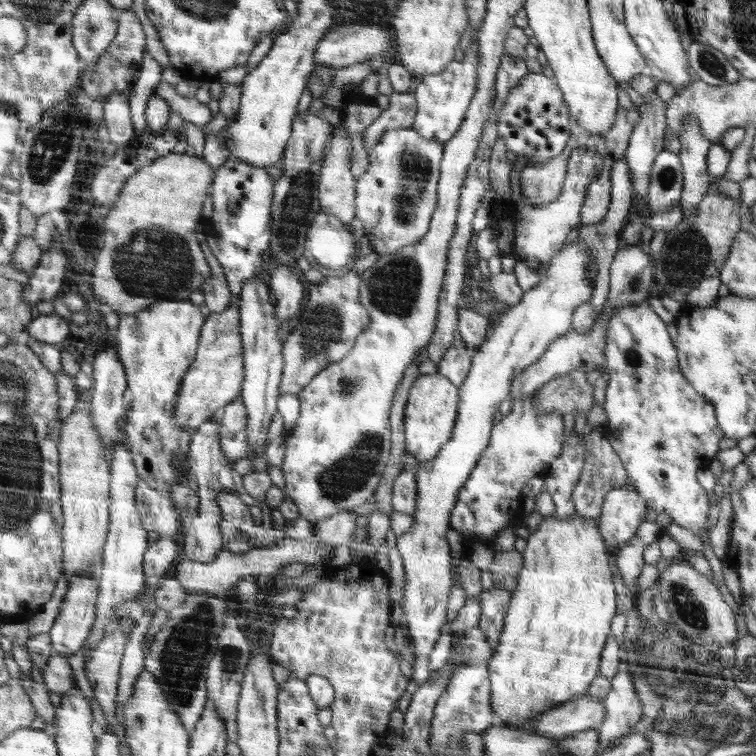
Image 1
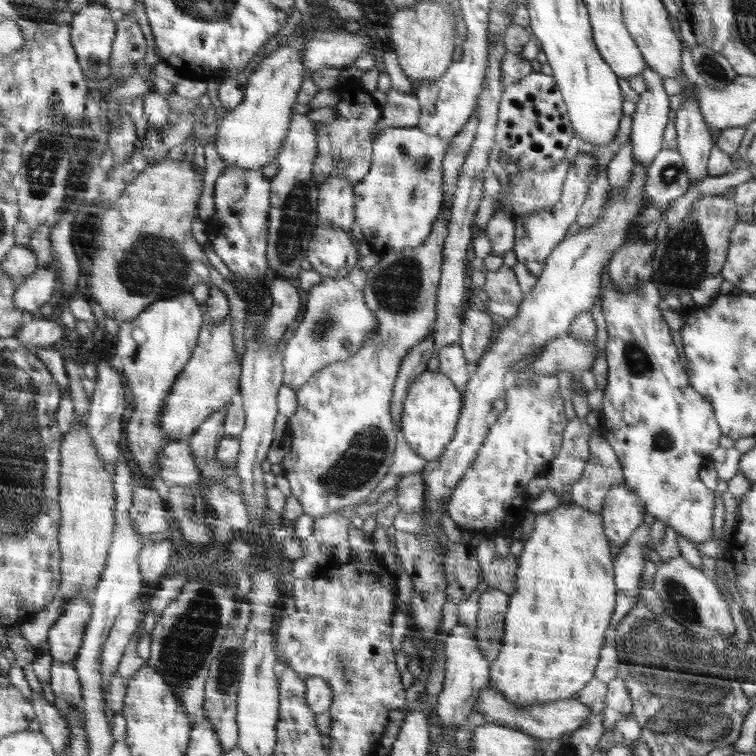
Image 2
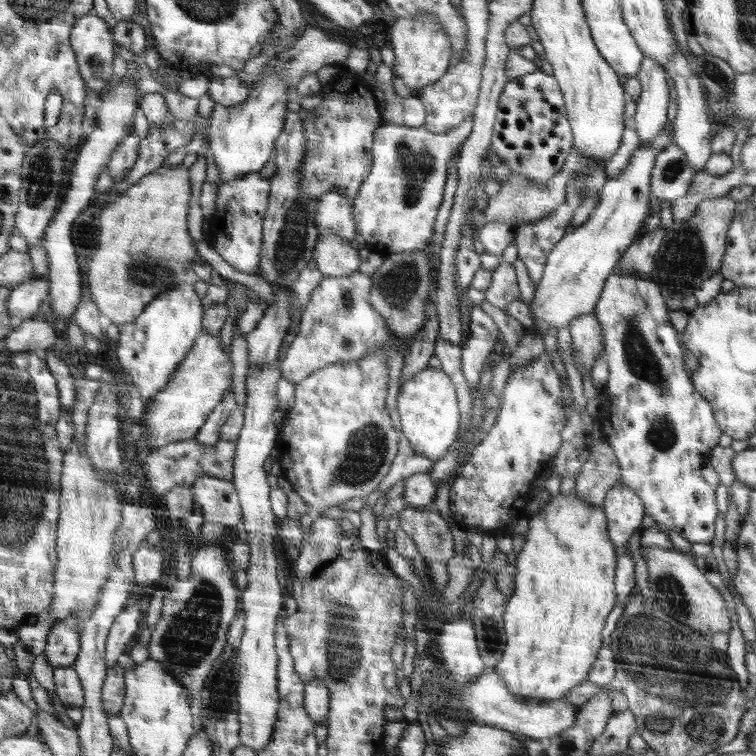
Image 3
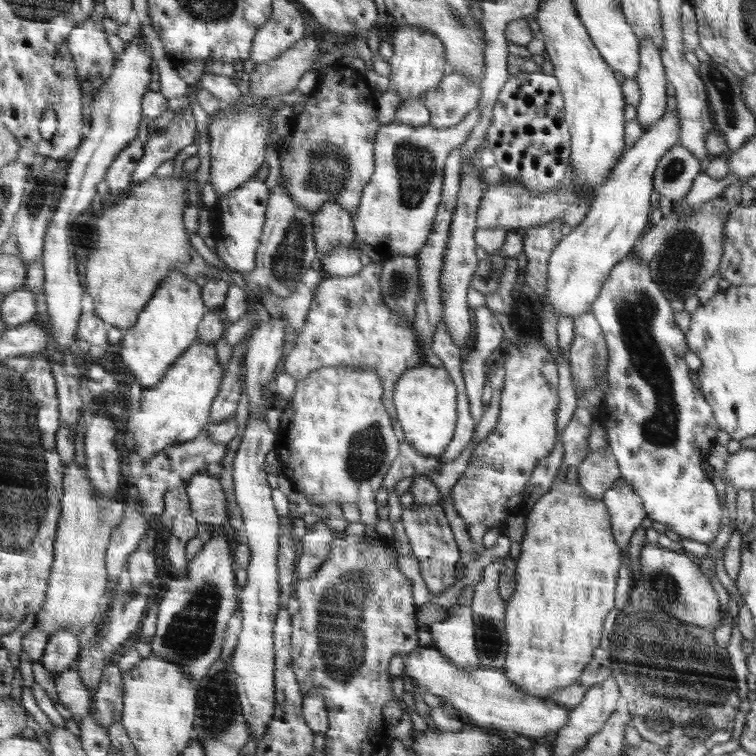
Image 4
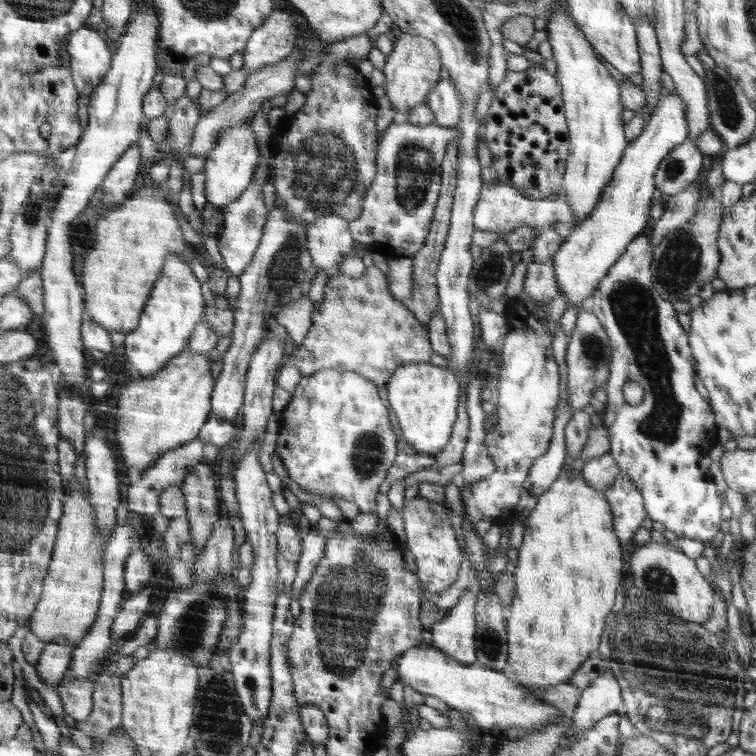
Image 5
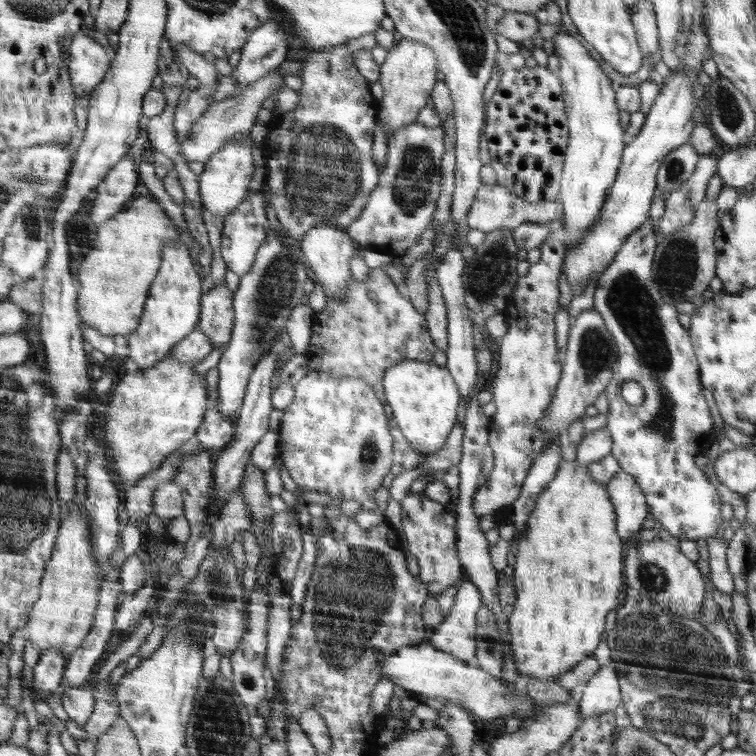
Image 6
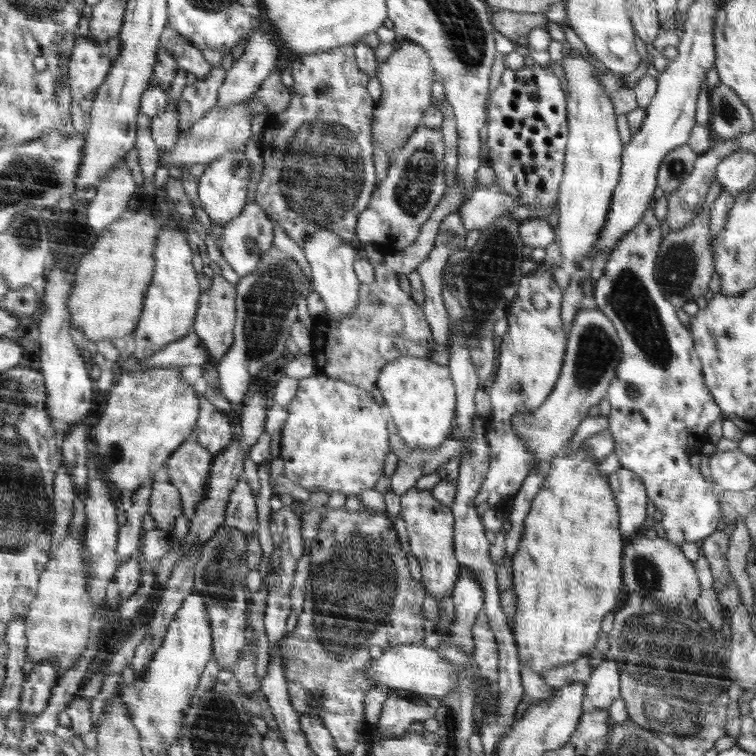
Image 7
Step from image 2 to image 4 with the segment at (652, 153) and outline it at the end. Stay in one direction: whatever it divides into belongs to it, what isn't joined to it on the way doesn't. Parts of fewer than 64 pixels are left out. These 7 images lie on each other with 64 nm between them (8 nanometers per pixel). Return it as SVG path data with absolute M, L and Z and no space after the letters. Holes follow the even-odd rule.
M649 38L641 40L640 46L642 68L635 80L639 85L641 101L636 106L636 118L639 127L646 132L667 110L666 78L660 49L656 48Z

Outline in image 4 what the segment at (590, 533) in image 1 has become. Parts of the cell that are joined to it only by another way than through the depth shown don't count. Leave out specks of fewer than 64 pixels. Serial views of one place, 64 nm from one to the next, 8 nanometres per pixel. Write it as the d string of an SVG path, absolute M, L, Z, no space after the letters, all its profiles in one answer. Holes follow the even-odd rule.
M578 483L552 485L532 507L515 569L515 591L506 602L507 656L503 673L522 692L548 699L560 688L575 684L600 646L606 614L614 608L620 547L611 531L611 517L603 500L596 500Z

